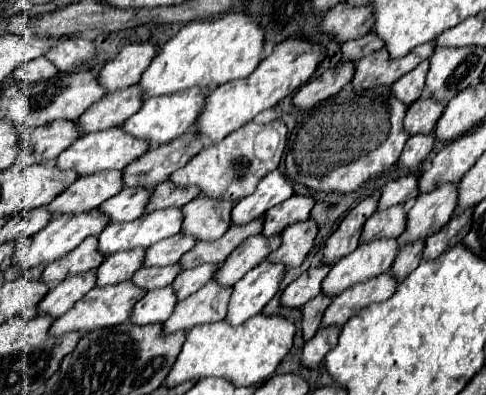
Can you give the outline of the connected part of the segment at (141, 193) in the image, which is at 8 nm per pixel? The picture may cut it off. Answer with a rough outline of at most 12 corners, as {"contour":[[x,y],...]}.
{"contour":[[123,187],[99,205],[109,223],[143,215],[151,189]]}

